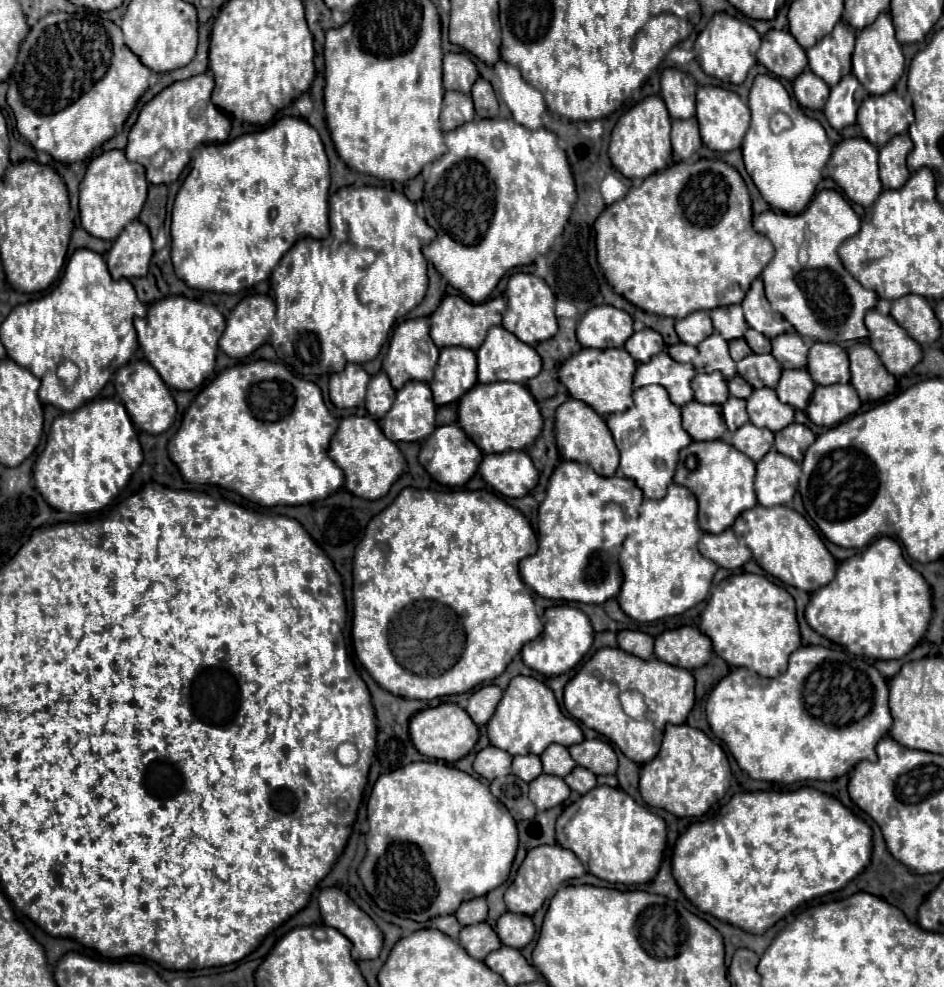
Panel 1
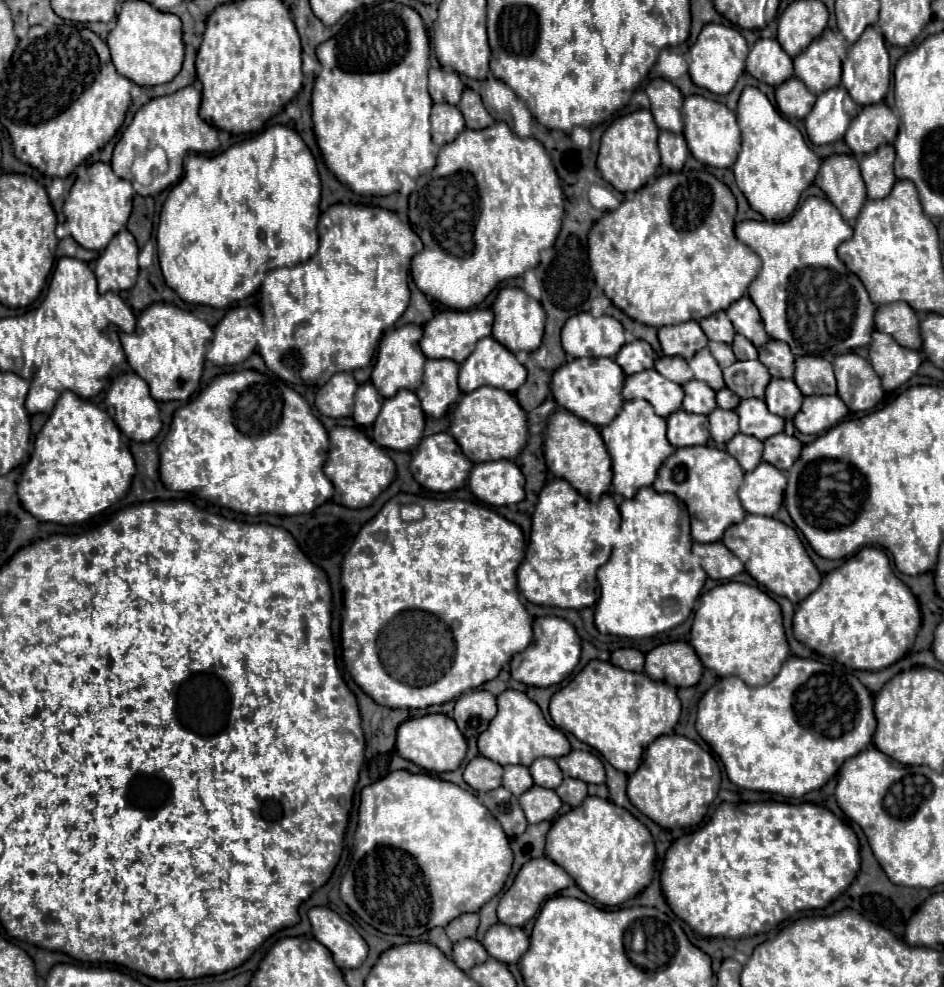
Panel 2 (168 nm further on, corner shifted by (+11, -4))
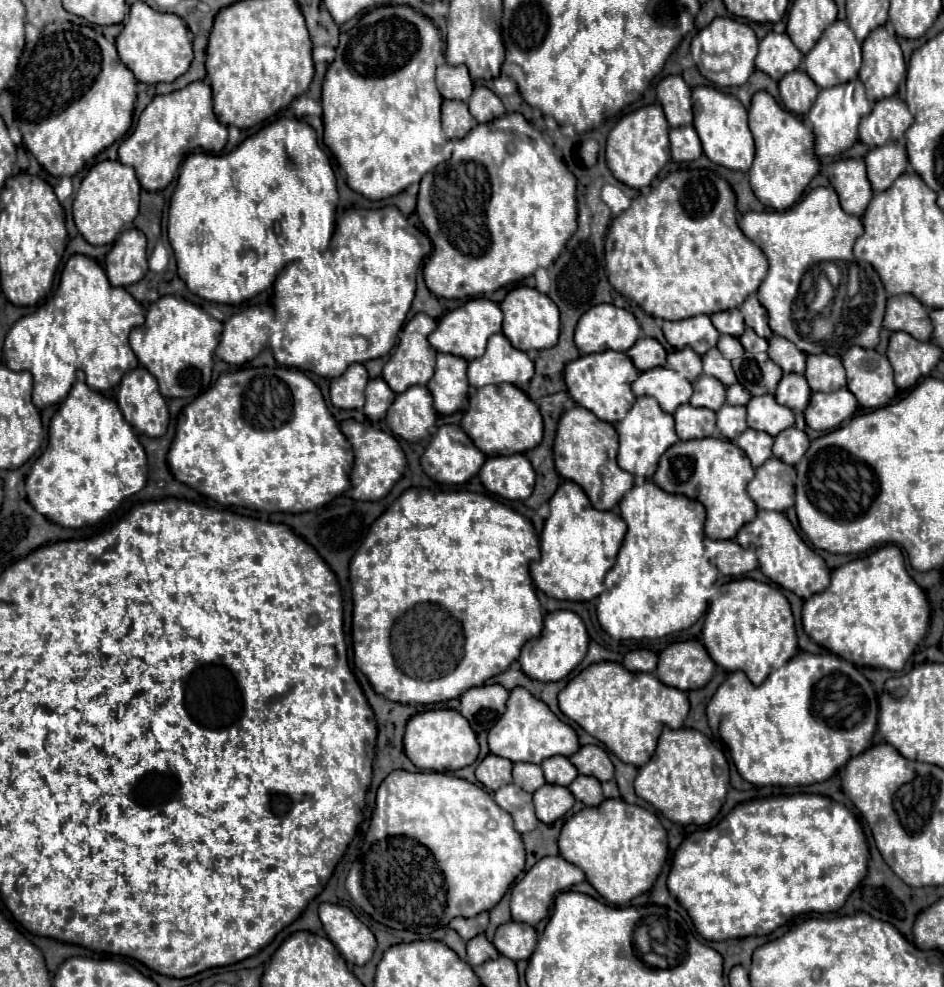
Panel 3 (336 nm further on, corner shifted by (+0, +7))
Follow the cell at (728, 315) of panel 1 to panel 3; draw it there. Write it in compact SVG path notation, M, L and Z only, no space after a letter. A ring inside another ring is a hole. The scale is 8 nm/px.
M739 309L713 313L711 321L713 321L713 325L717 327L719 333L727 333L731 337L739 337L745 331L745 323L743 323L743 317L741 317Z

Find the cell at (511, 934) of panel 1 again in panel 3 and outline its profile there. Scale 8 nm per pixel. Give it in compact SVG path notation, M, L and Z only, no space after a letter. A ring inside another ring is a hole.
M507 921L495 931L493 945L499 949L501 955L513 961L529 959L537 945L537 931L531 925Z

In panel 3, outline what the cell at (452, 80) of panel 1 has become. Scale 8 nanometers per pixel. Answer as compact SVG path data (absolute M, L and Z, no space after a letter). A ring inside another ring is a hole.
M439 65L437 67L437 87L445 99L467 101L473 91L473 81L465 65Z

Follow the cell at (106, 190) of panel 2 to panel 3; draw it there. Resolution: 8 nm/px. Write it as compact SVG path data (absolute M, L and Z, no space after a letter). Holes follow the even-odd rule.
M99 161L89 169L81 181L79 193L73 201L73 217L81 235L91 245L107 245L117 239L123 227L129 227L139 213L141 185L135 177L135 169L121 161Z

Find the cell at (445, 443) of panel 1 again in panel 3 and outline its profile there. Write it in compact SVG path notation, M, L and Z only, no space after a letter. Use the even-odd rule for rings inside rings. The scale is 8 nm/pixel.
M441 425L435 431L429 447L421 455L423 471L431 479L435 479L437 483L447 483L447 485L461 485L461 483L469 481L471 477L477 475L477 471L481 469L483 461L485 461L485 455L479 449L475 449L473 441L457 425Z

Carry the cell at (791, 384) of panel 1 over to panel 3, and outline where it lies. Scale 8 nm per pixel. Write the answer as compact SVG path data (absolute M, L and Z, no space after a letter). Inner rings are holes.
M797 373L783 375L783 379L777 385L775 399L793 411L803 411L811 399L811 389L807 385L807 379Z

